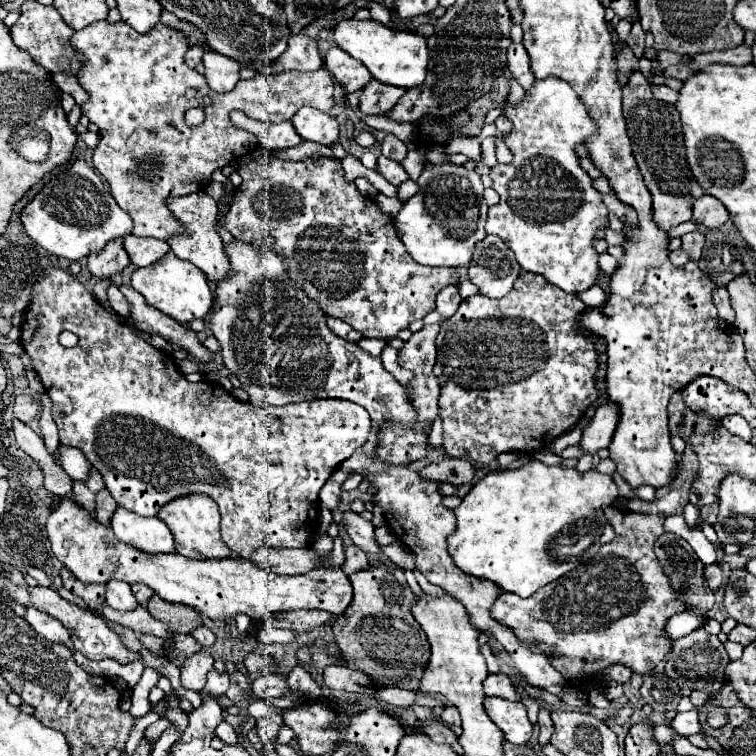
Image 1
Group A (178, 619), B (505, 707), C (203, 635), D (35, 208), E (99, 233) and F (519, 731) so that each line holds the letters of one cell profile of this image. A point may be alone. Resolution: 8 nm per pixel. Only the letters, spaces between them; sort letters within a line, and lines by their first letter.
A
B F
C
D E

